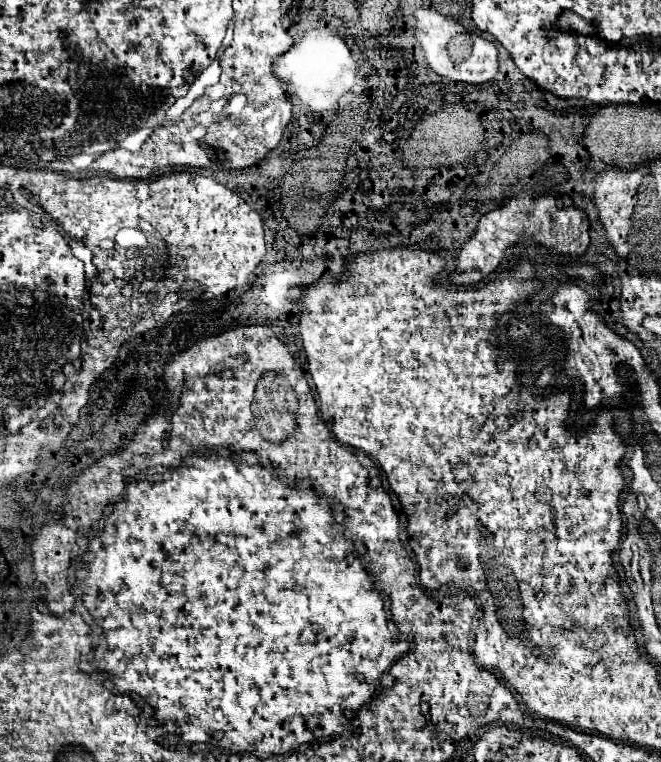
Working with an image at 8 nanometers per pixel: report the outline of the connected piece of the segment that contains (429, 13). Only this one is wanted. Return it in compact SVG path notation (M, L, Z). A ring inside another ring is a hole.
M420 8L414 12L416 26L414 26L414 38L420 44L426 64L432 72L436 72L442 78L450 78L456 82L468 82L468 84L484 84L490 82L498 72L498 50L494 42L486 40L484 36L478 36L476 32L464 30L462 24L458 24L452 18L446 18L434 10Z

